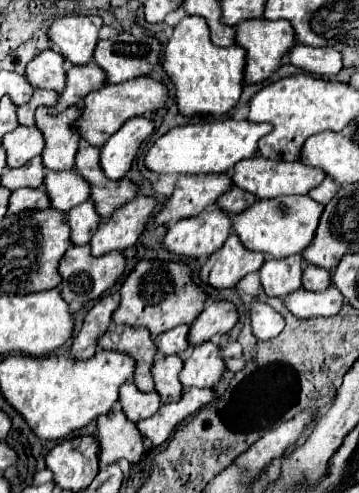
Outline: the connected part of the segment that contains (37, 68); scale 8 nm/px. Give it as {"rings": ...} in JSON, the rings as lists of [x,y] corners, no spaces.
{"rings":[[[46,49],[40,55],[36,55],[28,67],[26,67],[26,79],[32,83],[36,89],[54,89],[54,91],[64,91],[66,83],[66,71],[64,71],[64,55]]]}

